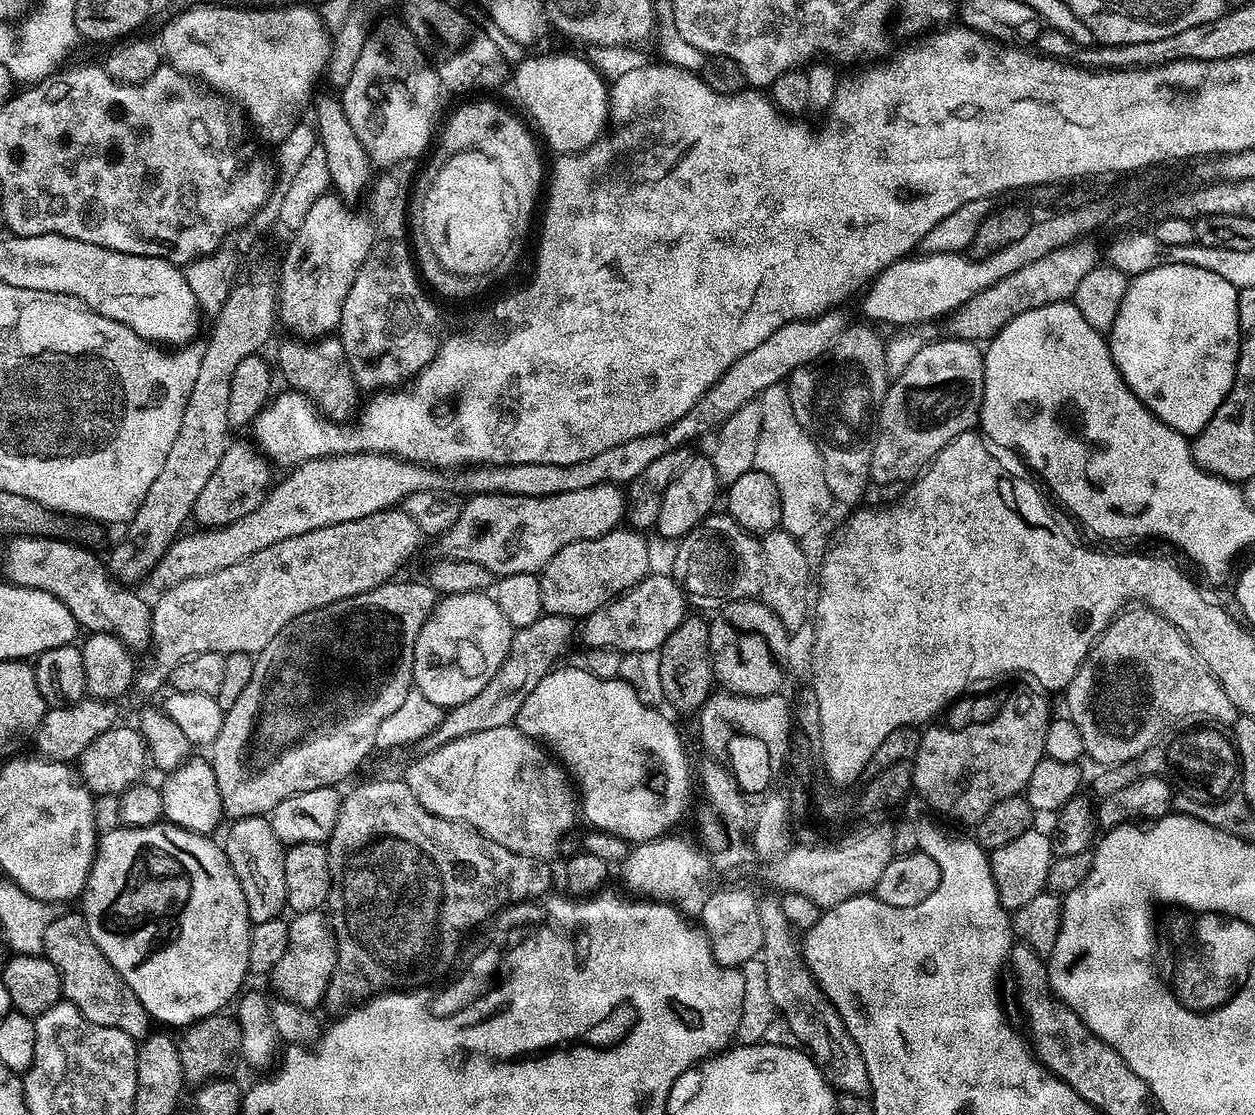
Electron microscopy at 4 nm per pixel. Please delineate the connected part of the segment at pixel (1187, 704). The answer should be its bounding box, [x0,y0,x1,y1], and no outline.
[1066,612,1238,766]

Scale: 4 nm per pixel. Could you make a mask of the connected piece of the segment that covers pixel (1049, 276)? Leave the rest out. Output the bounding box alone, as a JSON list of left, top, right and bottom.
[947,238,1102,342]

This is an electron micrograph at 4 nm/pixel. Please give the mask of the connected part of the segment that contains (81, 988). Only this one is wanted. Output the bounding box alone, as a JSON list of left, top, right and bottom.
[43,911,154,1042]

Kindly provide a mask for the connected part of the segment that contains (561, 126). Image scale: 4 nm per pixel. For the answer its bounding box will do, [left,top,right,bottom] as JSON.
[512,56,608,153]

